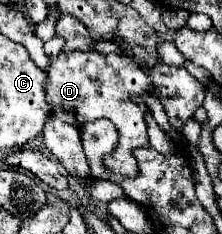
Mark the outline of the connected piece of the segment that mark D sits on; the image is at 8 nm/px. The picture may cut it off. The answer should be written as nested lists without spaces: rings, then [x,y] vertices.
[[[76,50],[76,52],[52,56],[46,94],[52,106],[52,114],[74,126],[80,126],[82,122],[96,118],[112,120],[120,132],[120,142],[116,146],[116,152],[104,158],[104,164],[116,174],[124,174],[124,176],[138,174],[136,170],[138,164],[136,158],[132,156],[132,150],[148,144],[146,124],[144,124],[146,104],[134,104],[130,100],[130,94],[152,94],[152,80],[142,72],[142,68],[136,62],[132,62],[128,56],[100,54],[96,50],[90,52]]]

